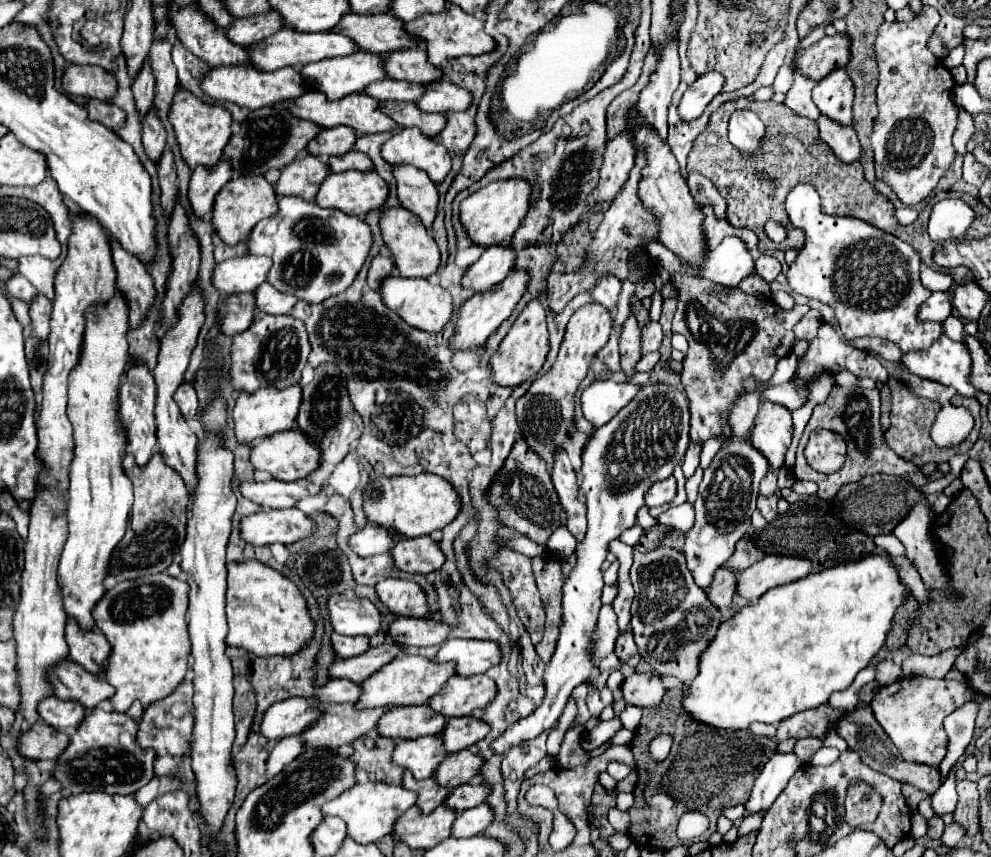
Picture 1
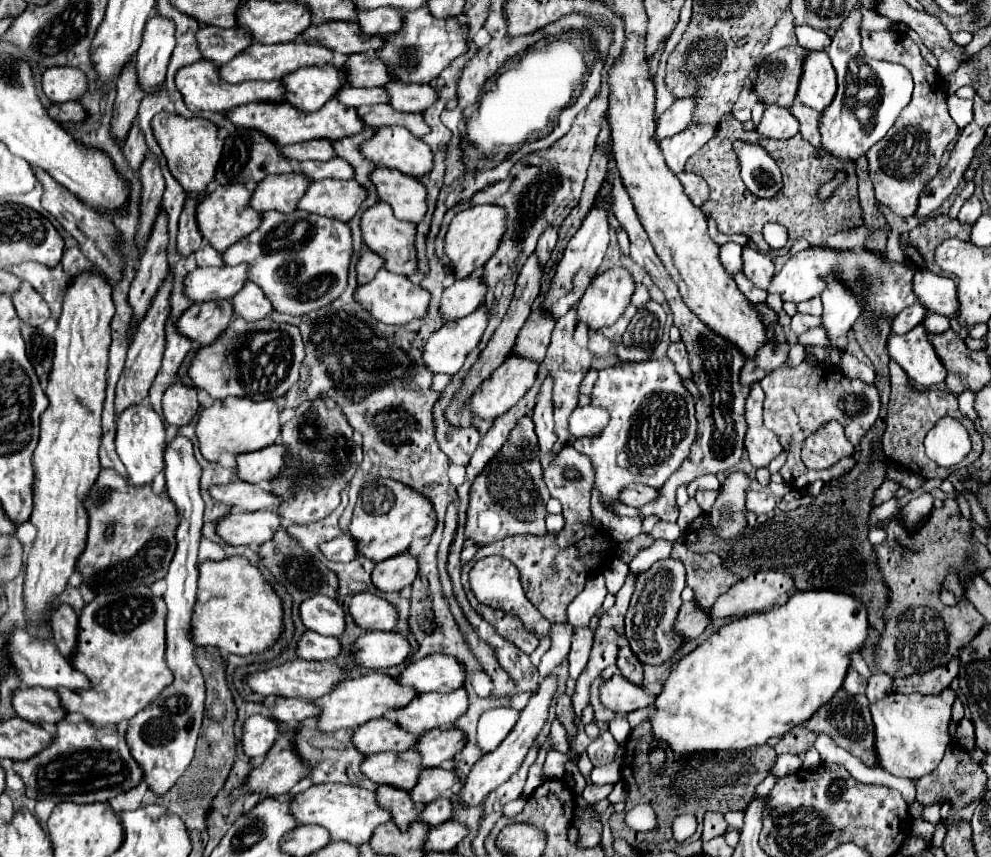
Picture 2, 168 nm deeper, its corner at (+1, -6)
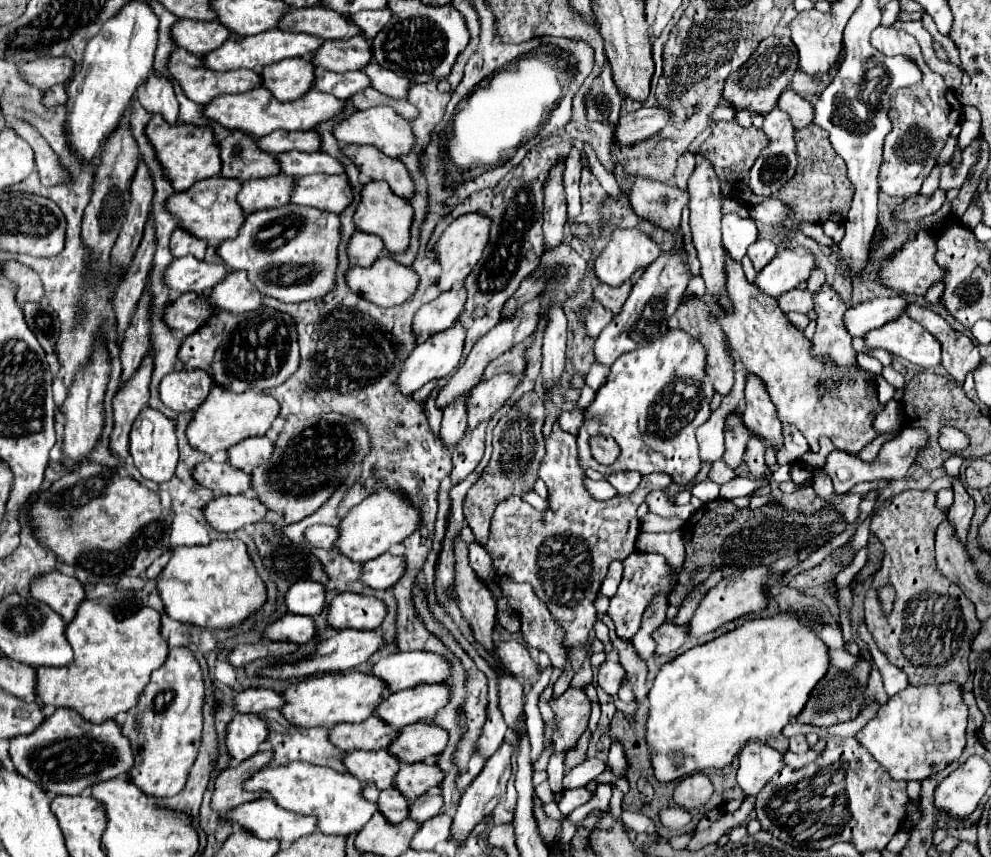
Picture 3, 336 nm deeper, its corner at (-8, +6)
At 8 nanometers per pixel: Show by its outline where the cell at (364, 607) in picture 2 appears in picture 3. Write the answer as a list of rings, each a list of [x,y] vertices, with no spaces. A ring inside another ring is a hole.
[[[340,593],[328,605],[326,625],[330,629],[378,629],[386,615],[386,605],[376,597],[364,597],[358,593]]]

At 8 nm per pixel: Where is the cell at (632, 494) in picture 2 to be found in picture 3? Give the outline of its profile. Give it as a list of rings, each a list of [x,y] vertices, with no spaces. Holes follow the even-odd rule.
[[[626,471],[626,473],[610,473],[606,475],[606,481],[620,493],[620,495],[628,495],[632,493],[638,483],[640,483],[640,473],[636,471]]]

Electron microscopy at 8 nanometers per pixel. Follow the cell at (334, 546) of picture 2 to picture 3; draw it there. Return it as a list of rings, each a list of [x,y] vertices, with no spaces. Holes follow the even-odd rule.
[[[312,525],[304,531],[304,539],[314,547],[322,547],[322,549],[334,549],[336,537],[338,537],[338,529],[330,525]]]

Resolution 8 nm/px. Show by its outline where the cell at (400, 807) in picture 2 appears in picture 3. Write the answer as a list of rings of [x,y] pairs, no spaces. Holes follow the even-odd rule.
[[[388,787],[388,789],[380,791],[380,795],[376,799],[376,805],[378,805],[378,811],[392,825],[402,823],[408,817],[408,801],[394,787]]]

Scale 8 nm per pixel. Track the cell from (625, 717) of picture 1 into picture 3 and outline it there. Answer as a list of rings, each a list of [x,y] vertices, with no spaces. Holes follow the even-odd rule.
[[[780,613],[780,615],[774,615],[774,617],[766,617],[766,619],[752,619],[752,621],[746,621],[742,623],[740,627],[736,627],[734,631],[726,633],[726,635],[720,635],[716,639],[712,639],[710,643],[706,645],[698,645],[682,655],[678,655],[676,659],[672,659],[670,663],[666,663],[660,673],[656,675],[654,679],[654,685],[652,689],[648,691],[648,723],[646,723],[646,745],[648,745],[648,751],[650,751],[650,761],[652,761],[652,767],[654,767],[654,777],[658,781],[674,781],[674,779],[680,779],[684,775],[690,775],[694,771],[702,771],[702,769],[708,769],[708,767],[714,767],[714,769],[722,769],[726,765],[730,765],[730,761],[734,759],[734,755],[748,743],[748,741],[758,741],[758,743],[766,743],[768,739],[776,737],[784,725],[788,725],[790,721],[794,721],[798,717],[798,713],[802,711],[802,707],[806,705],[814,685],[826,675],[828,671],[828,647],[816,637],[814,631],[810,631],[806,625],[806,621],[812,621],[812,619],[800,619],[796,615],[786,615],[786,613]]]

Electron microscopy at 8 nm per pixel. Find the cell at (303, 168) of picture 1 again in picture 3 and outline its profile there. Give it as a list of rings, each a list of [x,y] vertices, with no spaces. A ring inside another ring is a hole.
[[[284,173],[266,179],[252,179],[242,183],[242,191],[238,193],[236,201],[242,207],[244,215],[270,207],[282,207],[290,201],[292,183],[294,179]]]

